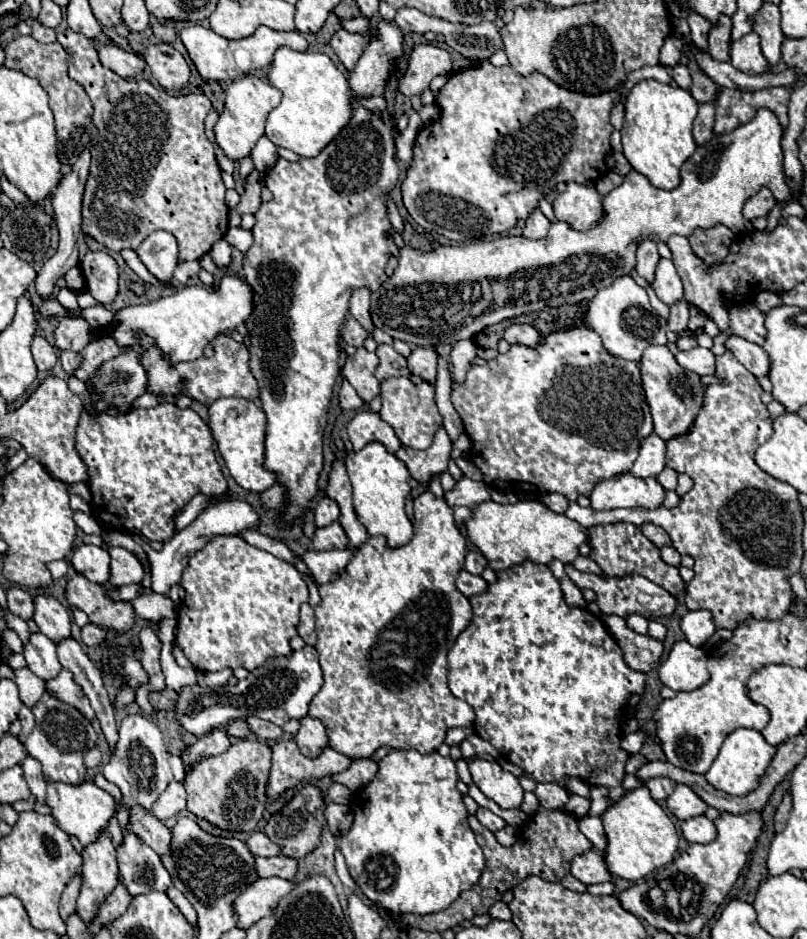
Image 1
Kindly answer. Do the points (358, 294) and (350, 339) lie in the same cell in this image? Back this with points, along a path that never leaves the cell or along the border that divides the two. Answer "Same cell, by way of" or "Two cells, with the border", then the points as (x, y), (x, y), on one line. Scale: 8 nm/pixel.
Two cells, with the border (349, 315), (353, 316), (363, 326), (363, 329), (365, 329), (365, 331), (369, 333), (370, 336)

